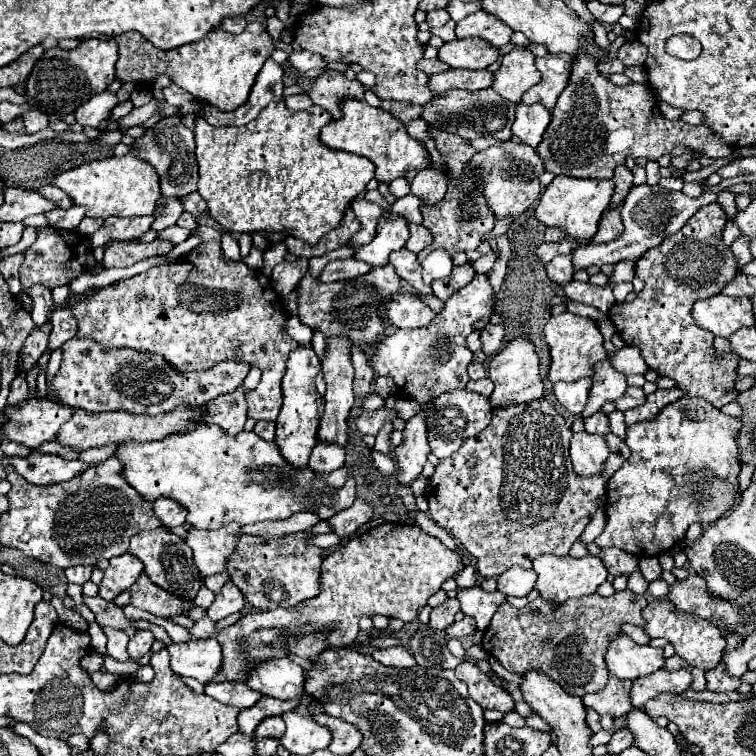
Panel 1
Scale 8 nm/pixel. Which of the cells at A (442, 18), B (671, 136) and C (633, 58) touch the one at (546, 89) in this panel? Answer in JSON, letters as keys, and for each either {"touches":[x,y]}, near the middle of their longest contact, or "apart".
{"A":"apart","B":{"touches":[565,85]},"C":"apart"}

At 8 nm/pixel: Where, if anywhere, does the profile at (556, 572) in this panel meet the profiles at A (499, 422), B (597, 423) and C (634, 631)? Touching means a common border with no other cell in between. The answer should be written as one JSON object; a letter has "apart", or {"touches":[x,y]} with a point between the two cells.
{"A":{"touches":[544,554]},"B":"apart","C":"apart"}

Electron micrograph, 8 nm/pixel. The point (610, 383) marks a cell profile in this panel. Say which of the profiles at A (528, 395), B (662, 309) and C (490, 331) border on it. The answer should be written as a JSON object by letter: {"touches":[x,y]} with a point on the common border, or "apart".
{"A":"apart","B":"apart","C":"apart"}

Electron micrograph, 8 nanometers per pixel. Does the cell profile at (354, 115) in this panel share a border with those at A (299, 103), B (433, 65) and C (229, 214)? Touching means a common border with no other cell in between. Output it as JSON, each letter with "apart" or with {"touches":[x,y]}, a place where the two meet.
{"A":"apart","B":"apart","C":{"touches":[344,150]}}

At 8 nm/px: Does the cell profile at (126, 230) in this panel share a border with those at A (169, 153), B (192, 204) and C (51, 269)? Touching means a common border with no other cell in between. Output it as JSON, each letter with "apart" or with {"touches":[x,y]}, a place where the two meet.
{"A":"apart","B":"apart","C":{"touches":[90,243]}}

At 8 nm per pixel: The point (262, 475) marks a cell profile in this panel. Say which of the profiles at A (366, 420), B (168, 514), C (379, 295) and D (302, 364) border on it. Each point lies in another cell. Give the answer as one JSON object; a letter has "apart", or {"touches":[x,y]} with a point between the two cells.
{"A":"apart","B":{"touches":[176,503]},"C":"apart","D":{"touches":[285,460]}}

